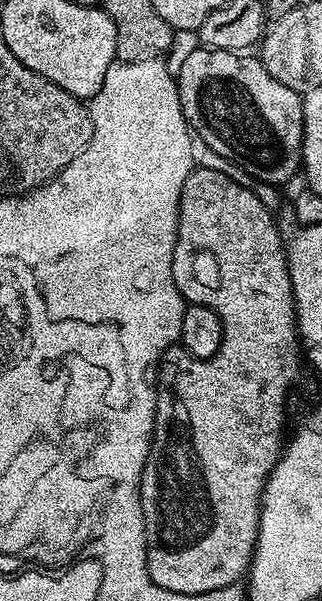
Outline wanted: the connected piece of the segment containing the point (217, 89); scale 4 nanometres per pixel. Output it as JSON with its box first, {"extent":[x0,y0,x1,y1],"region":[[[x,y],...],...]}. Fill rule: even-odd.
{"extent":[177,47,302,187],"region":[[[200,47],[177,74],[181,111],[191,132],[258,182],[283,187],[300,172],[302,96],[277,83],[258,56]]]}

